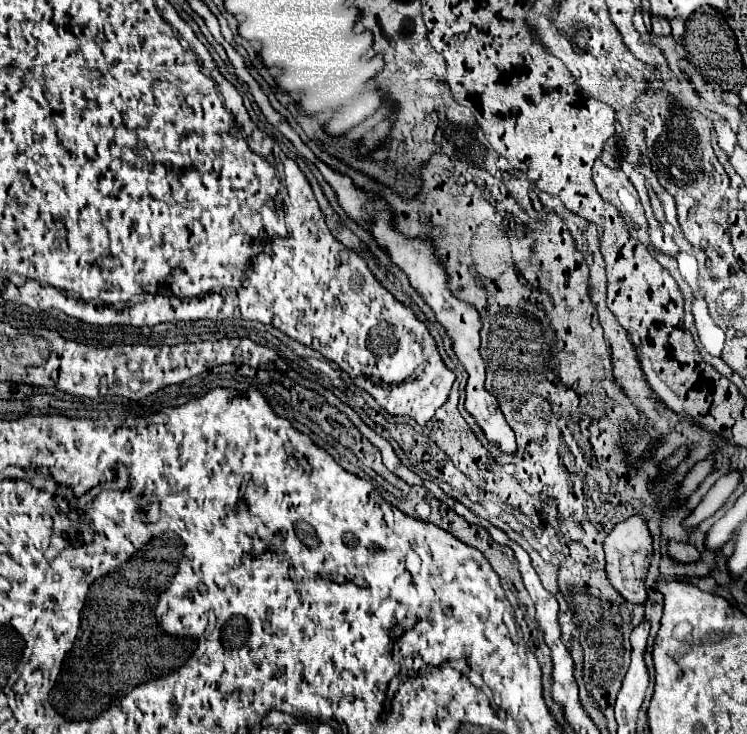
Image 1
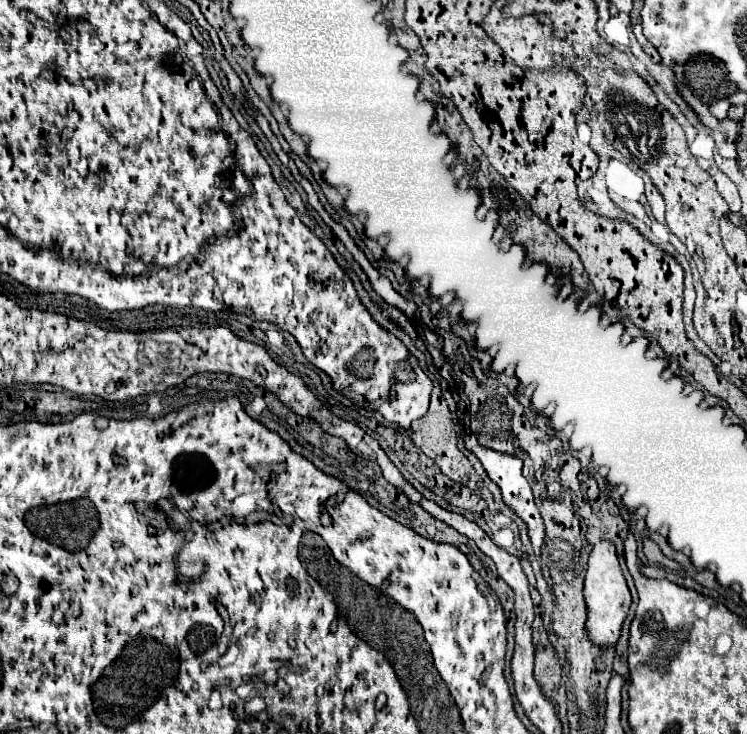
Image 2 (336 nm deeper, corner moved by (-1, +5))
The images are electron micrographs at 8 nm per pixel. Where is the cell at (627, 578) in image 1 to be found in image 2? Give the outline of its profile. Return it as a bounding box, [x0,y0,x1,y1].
[584,541,630,647]

